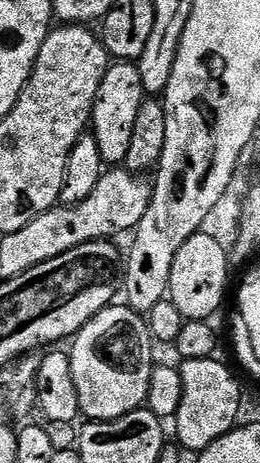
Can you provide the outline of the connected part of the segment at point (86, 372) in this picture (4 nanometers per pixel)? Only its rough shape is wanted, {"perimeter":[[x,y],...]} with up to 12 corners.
{"perimeter":[[125,305],[96,313],[68,354],[80,412],[139,410],[154,379],[150,324]]}

